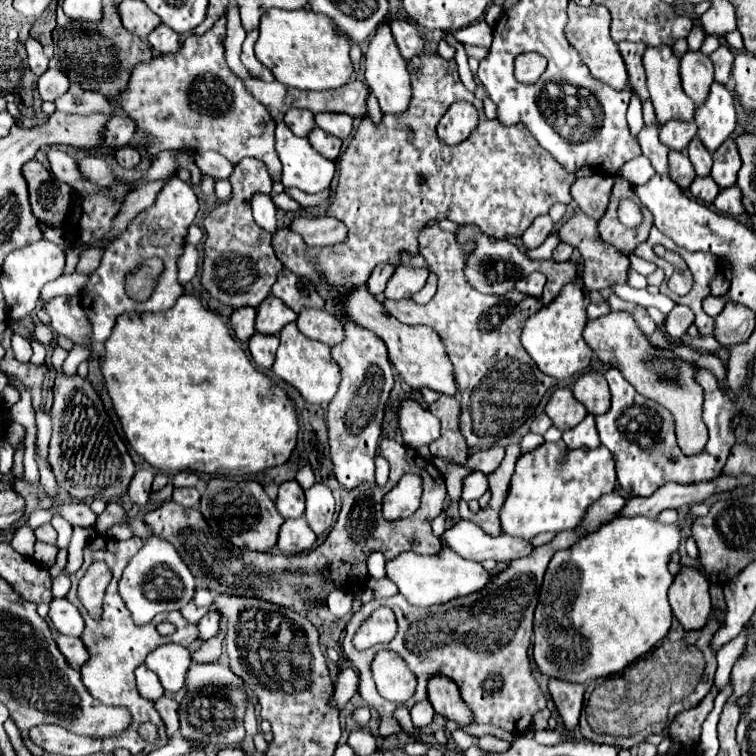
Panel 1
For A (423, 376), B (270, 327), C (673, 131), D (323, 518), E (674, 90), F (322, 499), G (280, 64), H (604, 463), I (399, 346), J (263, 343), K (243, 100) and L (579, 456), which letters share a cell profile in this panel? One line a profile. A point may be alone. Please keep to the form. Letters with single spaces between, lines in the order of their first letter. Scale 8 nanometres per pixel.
A I
B
C
D F
E
G
H L
J
K

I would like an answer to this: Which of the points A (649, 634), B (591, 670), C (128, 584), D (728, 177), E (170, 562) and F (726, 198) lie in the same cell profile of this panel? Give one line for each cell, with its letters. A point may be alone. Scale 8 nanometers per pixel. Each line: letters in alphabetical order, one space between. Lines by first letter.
A B
C E
D
F

